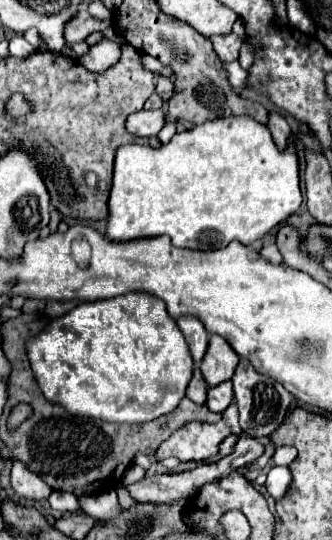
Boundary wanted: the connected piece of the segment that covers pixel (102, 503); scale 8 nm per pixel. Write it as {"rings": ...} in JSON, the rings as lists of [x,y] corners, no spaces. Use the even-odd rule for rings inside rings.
{"rings":[[[114,490],[104,492],[104,494],[82,496],[82,510],[96,520],[112,520],[124,512]]]}

